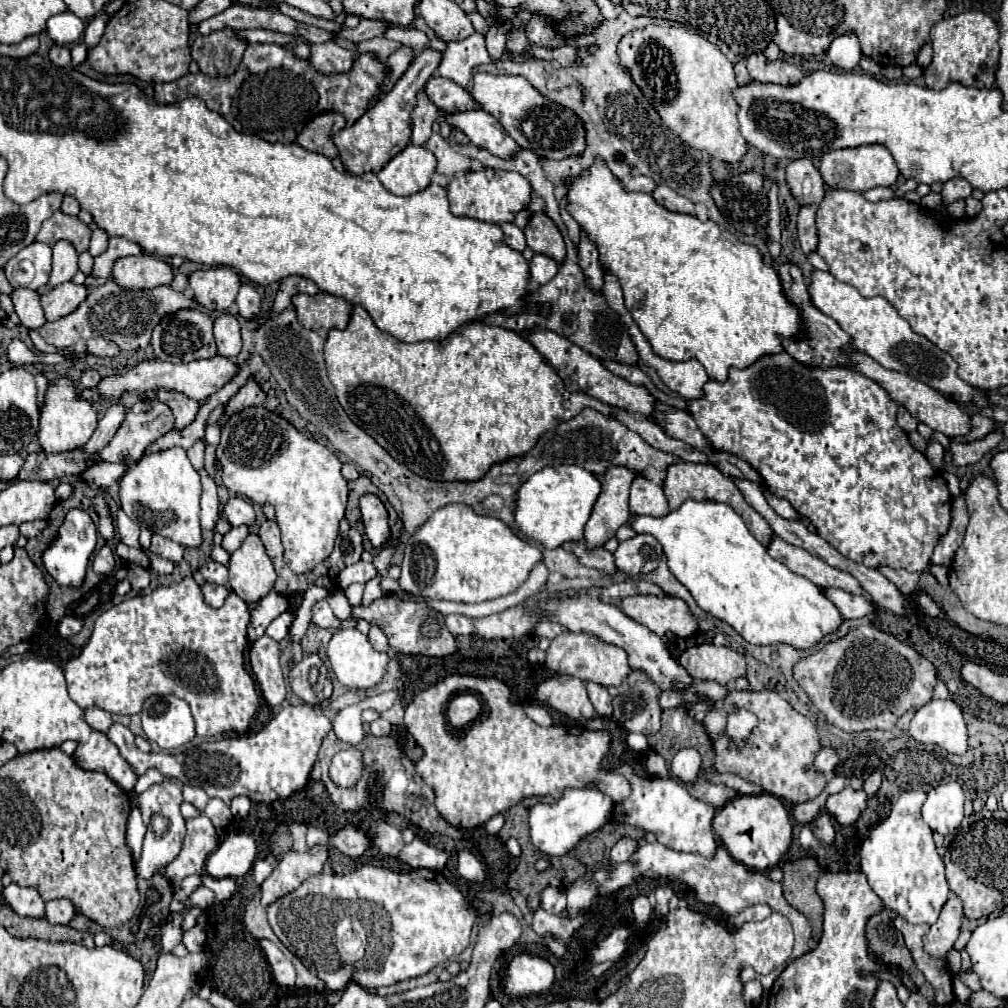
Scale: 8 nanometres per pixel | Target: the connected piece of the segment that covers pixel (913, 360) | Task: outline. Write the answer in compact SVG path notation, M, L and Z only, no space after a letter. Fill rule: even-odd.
M820 270L812 274L808 290L812 296L812 304L826 316L834 318L840 324L840 328L852 336L854 348L862 354L868 354L884 368L908 374L910 378L924 382L926 386L938 390L944 396L954 394L954 398L962 398L962 402L966 402L966 398L978 398L978 394L982 394L982 390L958 378L958 362L954 362L950 354L934 346L928 338L914 334L910 330L910 324L884 298L864 298L854 286L844 284L836 280L830 272Z

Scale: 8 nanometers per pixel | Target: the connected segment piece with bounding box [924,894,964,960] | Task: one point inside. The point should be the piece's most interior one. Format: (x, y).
(939, 940)

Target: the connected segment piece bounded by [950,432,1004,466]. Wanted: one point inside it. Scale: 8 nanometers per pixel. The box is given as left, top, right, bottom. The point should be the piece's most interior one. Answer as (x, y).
(963, 454)

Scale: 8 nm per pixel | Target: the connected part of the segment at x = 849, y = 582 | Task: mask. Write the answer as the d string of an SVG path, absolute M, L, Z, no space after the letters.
M774 536L774 540L770 542L768 552L772 558L786 564L794 574L808 578L810 582L814 582L820 588L840 588L850 594L864 594L860 582L854 576L850 576L838 568L832 568L824 560L812 556L810 552L806 552L802 548L796 548L796 546L784 542L778 536Z

